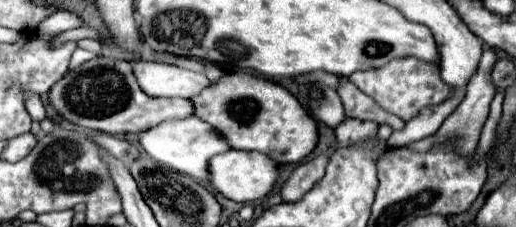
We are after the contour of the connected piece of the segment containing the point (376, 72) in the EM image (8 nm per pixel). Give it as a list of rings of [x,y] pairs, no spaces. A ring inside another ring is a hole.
[[[399,57],[389,61],[389,65],[379,69],[367,69],[357,71],[349,77],[353,85],[357,85],[365,95],[375,99],[375,103],[385,109],[387,113],[393,113],[401,117],[403,121],[409,121],[419,115],[419,111],[427,105],[439,105],[447,99],[447,95],[453,93],[453,87],[447,85],[439,75],[439,65],[421,61],[417,57]]]

